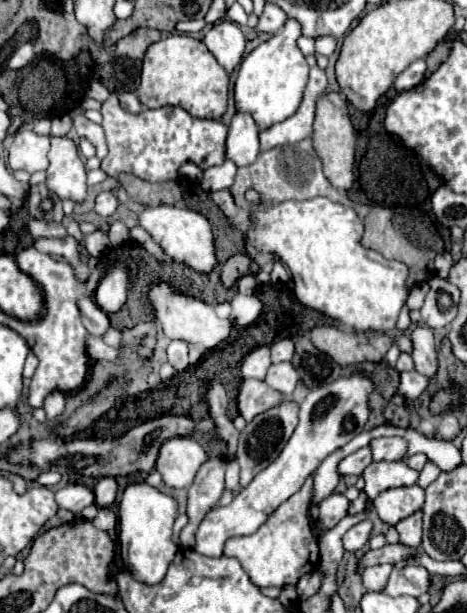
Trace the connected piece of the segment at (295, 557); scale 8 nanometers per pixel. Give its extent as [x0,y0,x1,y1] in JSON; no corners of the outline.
[225,477,317,587]

